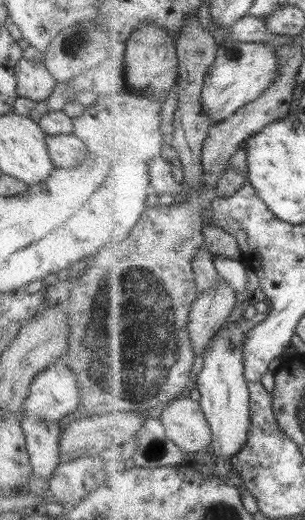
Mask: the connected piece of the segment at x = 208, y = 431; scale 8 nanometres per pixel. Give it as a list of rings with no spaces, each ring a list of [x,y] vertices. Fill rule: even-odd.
[[[183,396],[164,406],[157,414],[168,437],[184,451],[196,453],[212,446],[212,428],[201,402]]]

